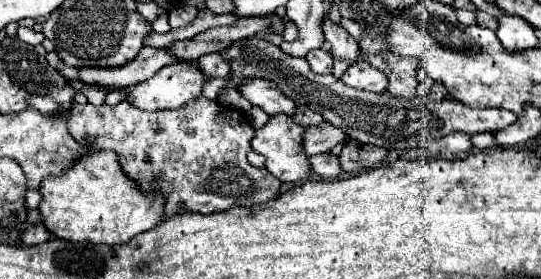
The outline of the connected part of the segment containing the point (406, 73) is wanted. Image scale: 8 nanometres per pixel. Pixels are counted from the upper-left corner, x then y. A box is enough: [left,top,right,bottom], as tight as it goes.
[367,51,419,99]

